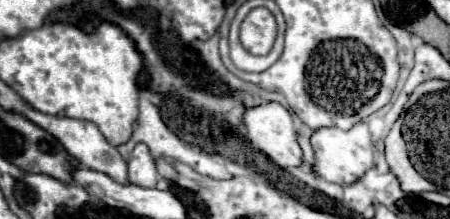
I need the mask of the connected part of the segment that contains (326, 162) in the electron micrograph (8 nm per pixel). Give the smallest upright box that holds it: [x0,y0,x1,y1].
[313,123,373,185]

